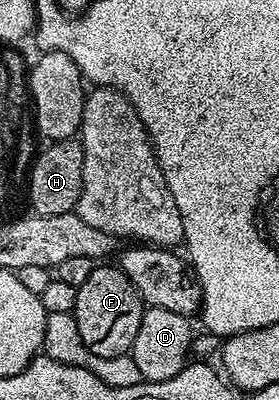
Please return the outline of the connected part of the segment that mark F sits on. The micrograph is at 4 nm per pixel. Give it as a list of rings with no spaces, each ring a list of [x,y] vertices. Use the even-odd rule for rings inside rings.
[[[116,265],[95,266],[88,281],[80,285],[76,293],[76,305],[73,317],[76,329],[80,329],[80,337],[96,357],[120,357],[131,350],[136,341],[137,330],[144,310],[144,304],[132,281]]]

